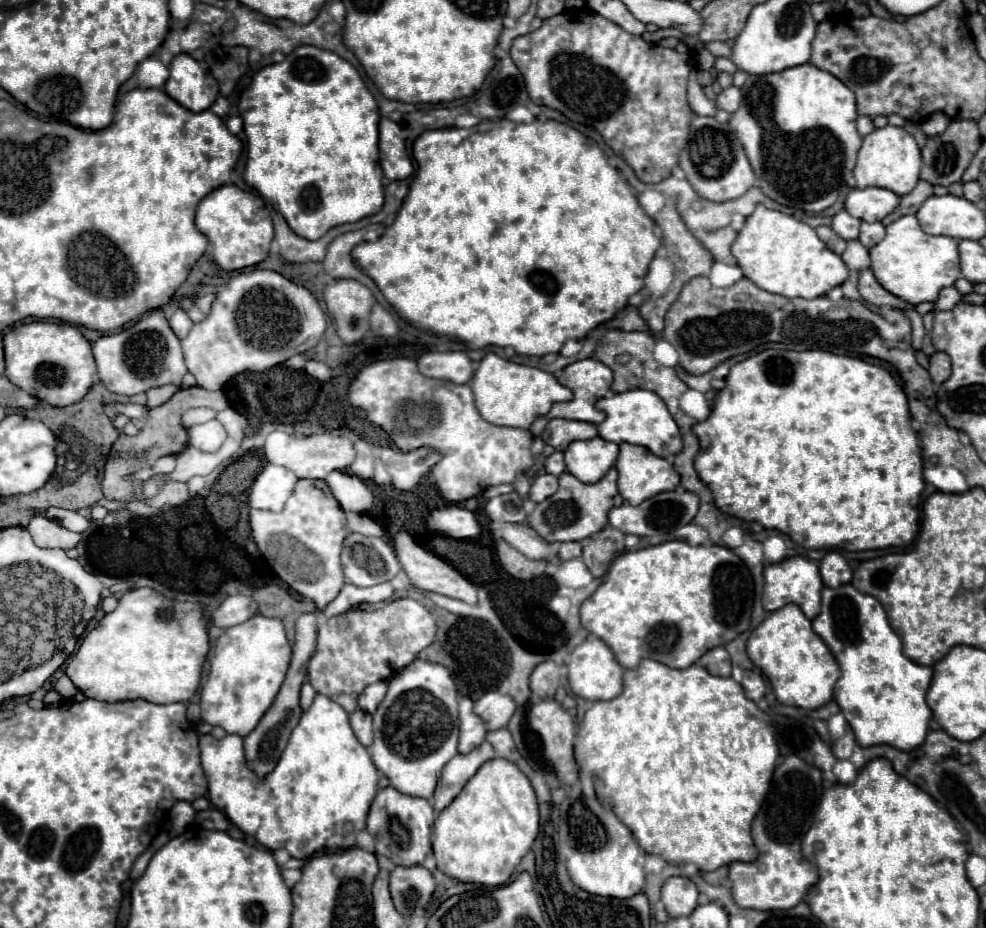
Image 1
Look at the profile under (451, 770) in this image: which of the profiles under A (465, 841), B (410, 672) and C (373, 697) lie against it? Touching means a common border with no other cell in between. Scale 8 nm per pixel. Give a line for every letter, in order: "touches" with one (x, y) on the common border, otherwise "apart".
A: touches (465, 784)
B: touches (439, 776)
C: apart

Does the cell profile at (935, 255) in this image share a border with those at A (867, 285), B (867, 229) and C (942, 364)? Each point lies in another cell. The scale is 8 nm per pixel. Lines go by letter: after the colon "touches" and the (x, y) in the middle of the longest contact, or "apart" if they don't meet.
A: touches (888, 290)
B: touches (880, 240)
C: apart

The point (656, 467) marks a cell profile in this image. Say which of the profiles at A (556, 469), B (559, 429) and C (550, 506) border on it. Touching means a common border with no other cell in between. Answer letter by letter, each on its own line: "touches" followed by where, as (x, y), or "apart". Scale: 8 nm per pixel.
A: apart
B: apart
C: touches (616, 484)

